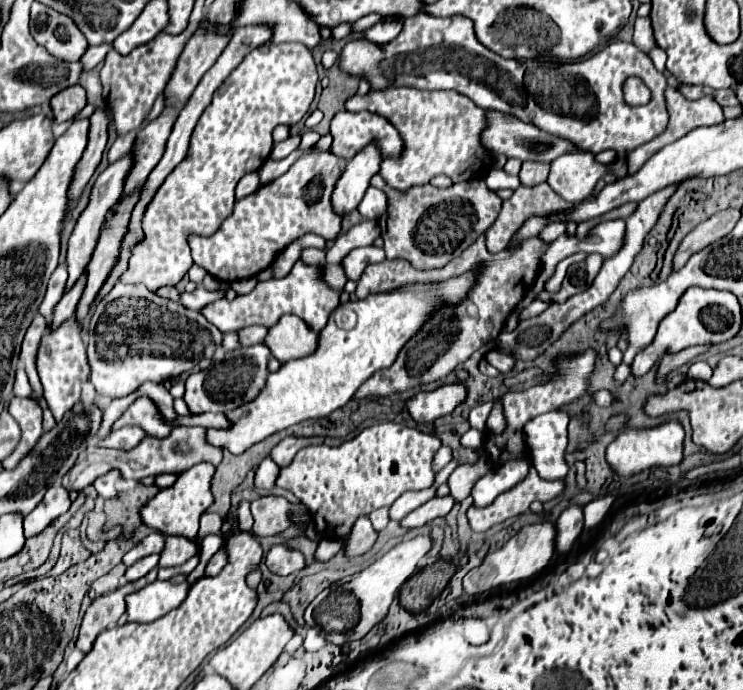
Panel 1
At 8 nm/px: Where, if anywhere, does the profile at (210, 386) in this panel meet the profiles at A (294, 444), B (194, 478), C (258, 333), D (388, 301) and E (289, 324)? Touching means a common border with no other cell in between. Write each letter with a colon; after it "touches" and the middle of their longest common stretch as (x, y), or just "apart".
A: apart
B: apart
C: touches (252, 344)
D: touches (251, 399)
E: touches (269, 349)

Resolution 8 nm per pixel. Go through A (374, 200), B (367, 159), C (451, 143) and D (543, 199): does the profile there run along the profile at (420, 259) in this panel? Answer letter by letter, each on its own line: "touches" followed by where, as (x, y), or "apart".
A: touches (382, 191)
B: touches (371, 177)
C: touches (399, 190)
D: touches (490, 226)

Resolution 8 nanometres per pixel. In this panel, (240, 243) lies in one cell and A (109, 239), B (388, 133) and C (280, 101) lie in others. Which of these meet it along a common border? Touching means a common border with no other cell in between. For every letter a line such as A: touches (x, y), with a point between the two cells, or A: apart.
A: apart
B: touches (337, 155)
C: touches (208, 235)

